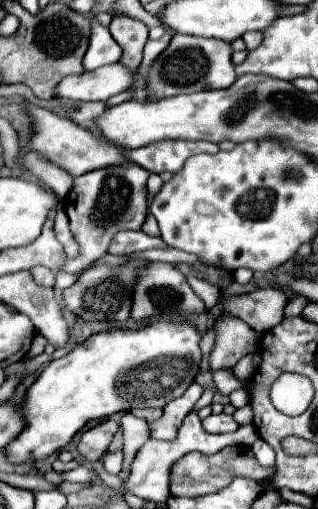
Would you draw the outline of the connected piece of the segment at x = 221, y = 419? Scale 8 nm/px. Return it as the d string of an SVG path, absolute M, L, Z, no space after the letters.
M219 413L219 415L209 415L207 419L203 419L203 429L207 433L231 433L231 431L237 431L237 423L233 419L233 415L225 415L225 413Z

